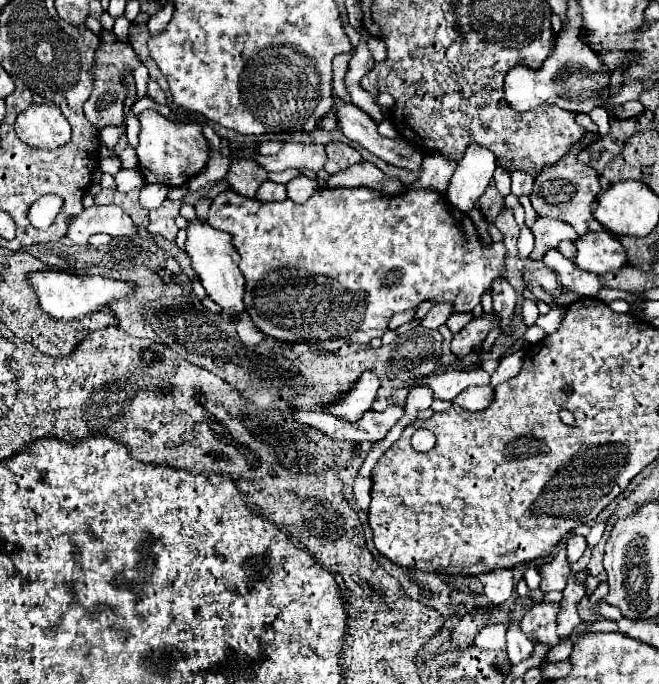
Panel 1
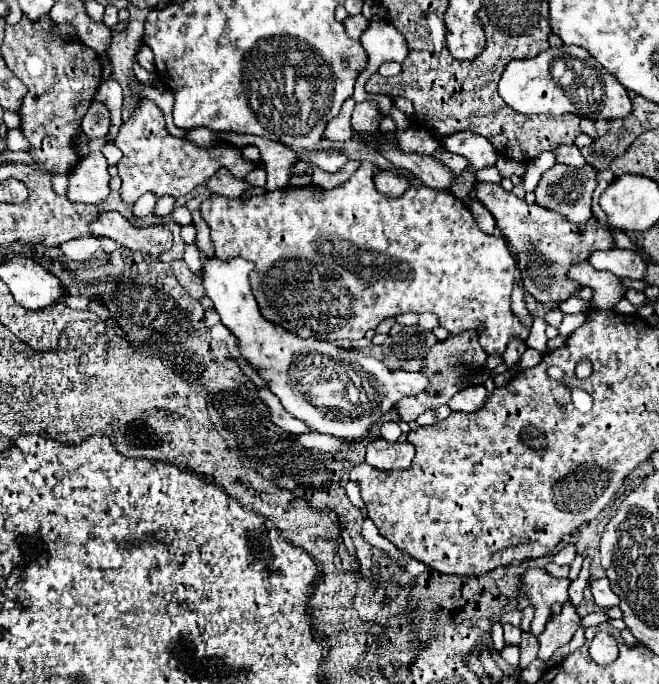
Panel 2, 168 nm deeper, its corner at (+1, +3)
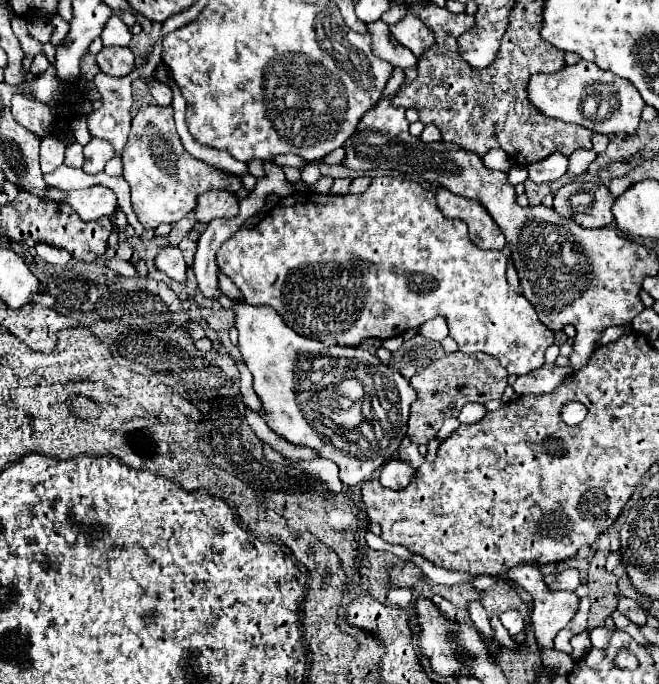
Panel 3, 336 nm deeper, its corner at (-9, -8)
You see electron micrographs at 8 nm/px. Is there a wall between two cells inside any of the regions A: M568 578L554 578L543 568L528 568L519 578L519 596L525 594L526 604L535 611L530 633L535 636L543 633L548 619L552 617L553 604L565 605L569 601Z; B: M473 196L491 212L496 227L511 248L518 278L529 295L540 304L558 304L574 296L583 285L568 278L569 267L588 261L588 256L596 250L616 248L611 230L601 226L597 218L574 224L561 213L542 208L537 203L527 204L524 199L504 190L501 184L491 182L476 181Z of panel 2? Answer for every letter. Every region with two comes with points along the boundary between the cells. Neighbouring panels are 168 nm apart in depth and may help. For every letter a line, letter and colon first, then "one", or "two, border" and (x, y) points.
A: one
B: one

